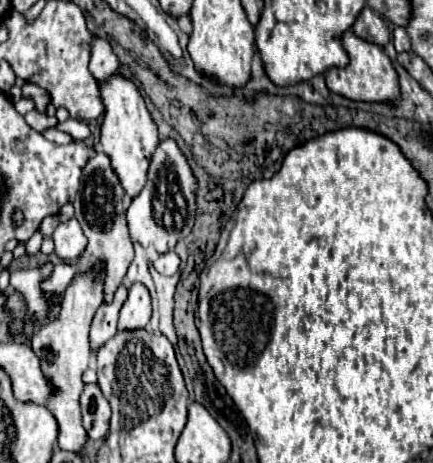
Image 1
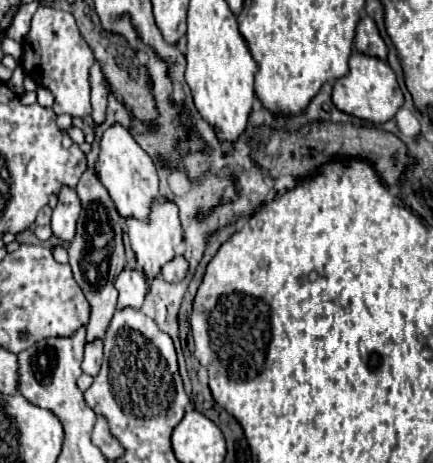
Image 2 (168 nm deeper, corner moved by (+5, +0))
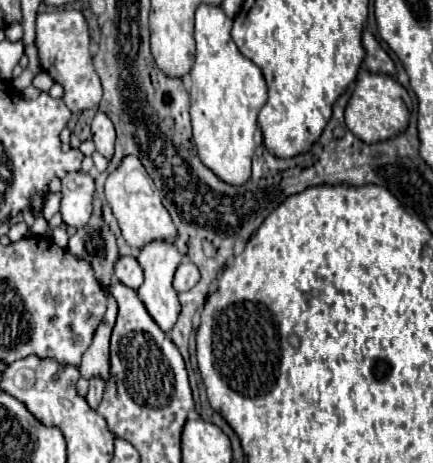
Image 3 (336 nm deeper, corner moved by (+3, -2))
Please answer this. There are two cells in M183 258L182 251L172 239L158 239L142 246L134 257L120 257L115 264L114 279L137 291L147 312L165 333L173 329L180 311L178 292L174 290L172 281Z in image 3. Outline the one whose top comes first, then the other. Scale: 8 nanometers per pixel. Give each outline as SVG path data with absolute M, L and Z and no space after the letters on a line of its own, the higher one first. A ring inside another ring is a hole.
M158 239L142 246L136 252L135 257L144 273L144 281L137 290L137 294L153 320L157 322L163 332L168 333L173 329L180 311L180 304L177 299L178 292L174 290L172 281L179 264L184 258L182 251L174 244L172 239Z
M135 256L119 258L119 261L115 264L114 279L128 286L128 288L132 288L135 291L139 290L144 281L144 273Z

